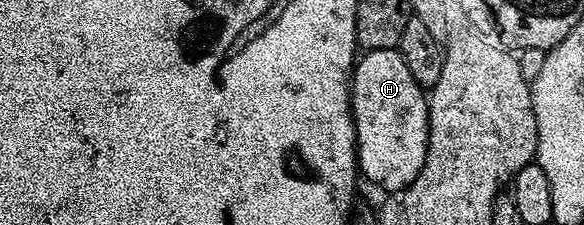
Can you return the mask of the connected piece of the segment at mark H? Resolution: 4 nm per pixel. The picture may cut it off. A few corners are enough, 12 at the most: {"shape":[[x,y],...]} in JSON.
{"shape":[[396,48],[352,70],[358,172],[388,194],[418,178],[428,96]]}

